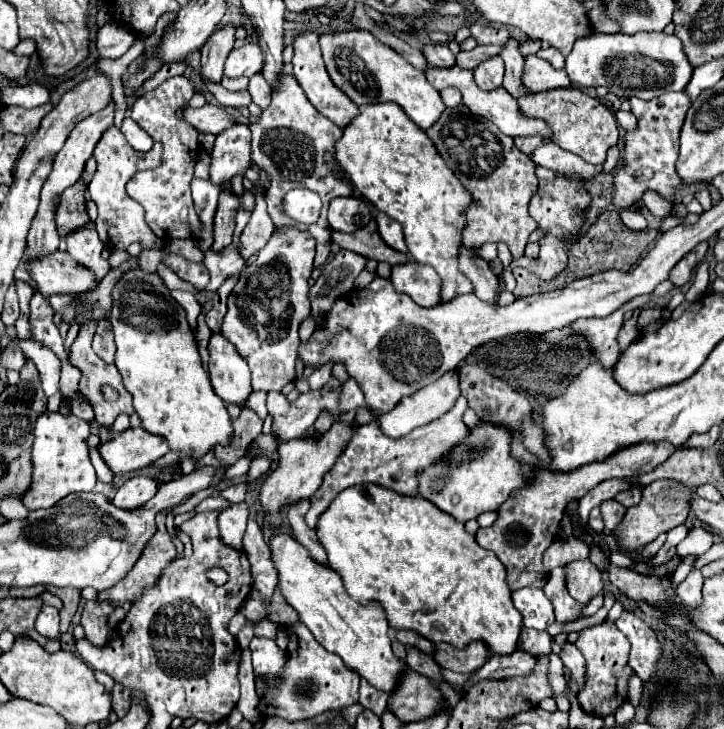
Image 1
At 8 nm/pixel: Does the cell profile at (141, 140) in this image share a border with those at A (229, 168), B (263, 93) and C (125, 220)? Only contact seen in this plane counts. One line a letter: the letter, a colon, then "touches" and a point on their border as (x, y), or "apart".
A: apart
B: apart
C: touches (132, 145)

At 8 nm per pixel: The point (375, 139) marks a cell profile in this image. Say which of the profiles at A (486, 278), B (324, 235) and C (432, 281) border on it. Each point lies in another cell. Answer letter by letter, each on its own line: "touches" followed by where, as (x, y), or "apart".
A: touches (460, 269)
B: touches (348, 176)
C: touches (435, 271)

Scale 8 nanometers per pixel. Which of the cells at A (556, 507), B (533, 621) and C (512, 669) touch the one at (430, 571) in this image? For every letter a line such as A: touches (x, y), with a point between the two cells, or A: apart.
A: touches (497, 557)
B: touches (517, 609)
C: touches (505, 654)

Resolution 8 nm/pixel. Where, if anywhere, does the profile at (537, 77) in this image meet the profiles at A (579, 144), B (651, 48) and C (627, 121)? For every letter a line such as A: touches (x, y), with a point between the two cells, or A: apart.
A: touches (553, 89)
B: touches (569, 77)
C: apart

